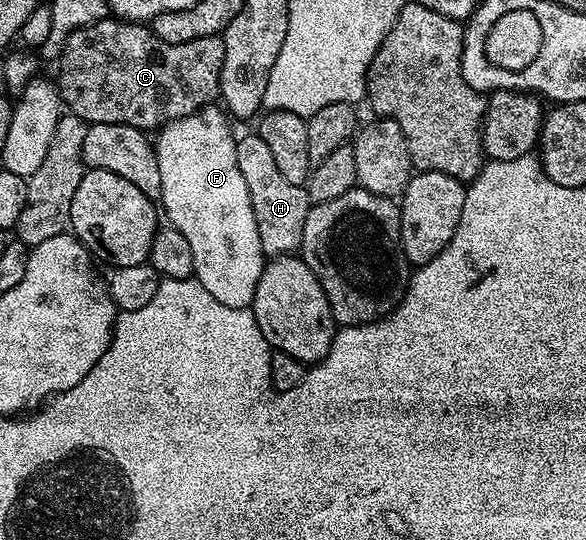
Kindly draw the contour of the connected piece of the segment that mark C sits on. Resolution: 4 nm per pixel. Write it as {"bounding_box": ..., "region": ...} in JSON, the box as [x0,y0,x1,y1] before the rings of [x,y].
{"bounding_box":[55,17,225,133],"region":[[[106,17],[71,32],[65,38],[65,46],[59,52],[61,68],[57,71],[55,82],[68,114],[78,115],[86,125],[118,123],[149,133],[153,131],[152,127],[160,129],[173,119],[196,114],[220,96],[224,48],[225,40],[221,35],[171,45],[140,22]]]}

